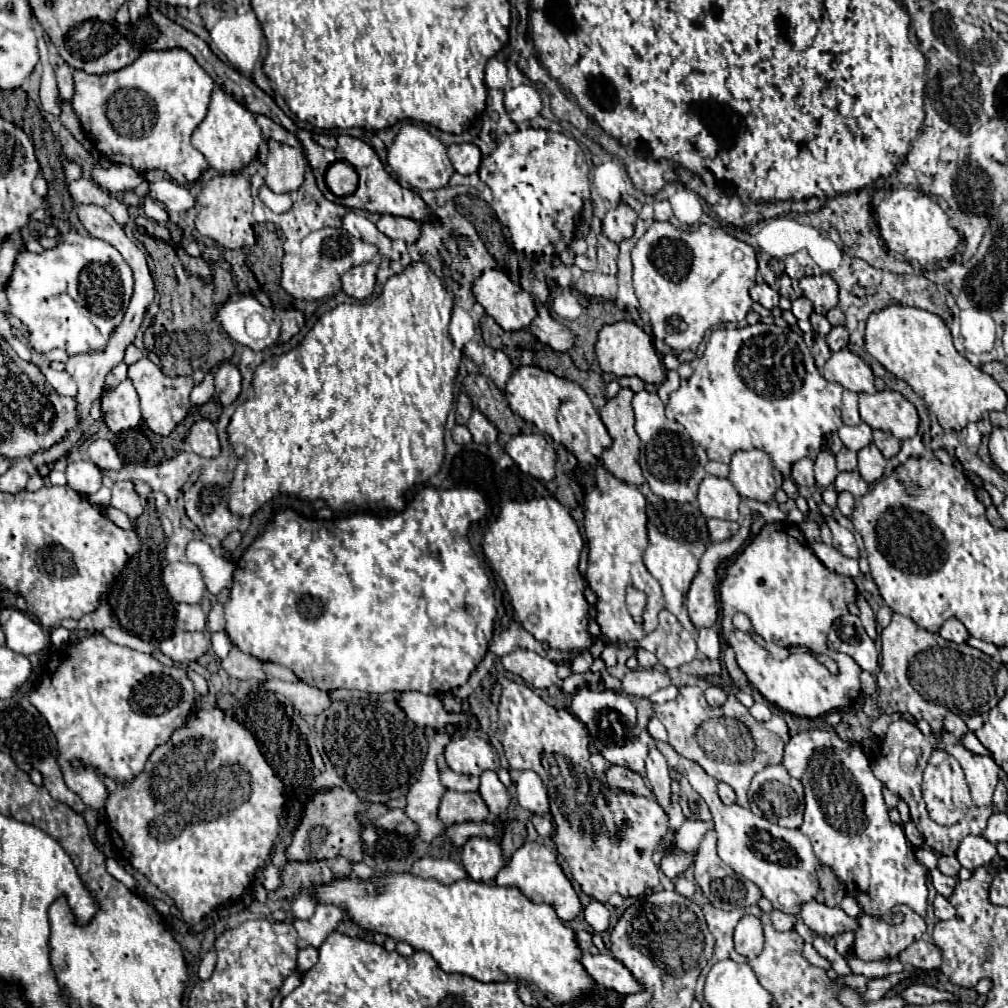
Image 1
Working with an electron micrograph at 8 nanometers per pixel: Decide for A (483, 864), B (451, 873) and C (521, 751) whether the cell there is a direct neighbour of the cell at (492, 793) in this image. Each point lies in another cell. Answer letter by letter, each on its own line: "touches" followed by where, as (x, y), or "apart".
A: apart
B: apart
C: apart

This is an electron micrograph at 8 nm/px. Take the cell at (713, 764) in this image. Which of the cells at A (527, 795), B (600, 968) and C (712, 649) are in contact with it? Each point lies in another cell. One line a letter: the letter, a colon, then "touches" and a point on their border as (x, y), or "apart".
A: apart
B: apart
C: apart

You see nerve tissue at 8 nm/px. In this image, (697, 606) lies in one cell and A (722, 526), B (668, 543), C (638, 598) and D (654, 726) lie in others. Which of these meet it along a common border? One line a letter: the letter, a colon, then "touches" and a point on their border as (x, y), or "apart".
A: touches (730, 536)
B: touches (690, 586)
C: apart
D: apart

